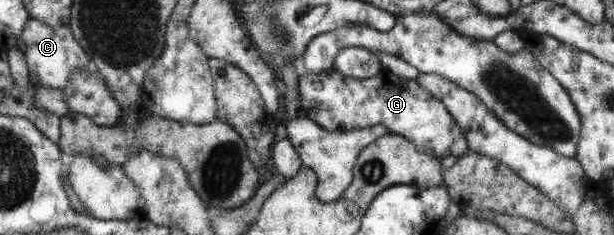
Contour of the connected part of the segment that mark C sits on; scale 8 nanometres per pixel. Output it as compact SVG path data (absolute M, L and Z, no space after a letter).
M30 18L24 24L23 32L17 39L16 47L23 53L29 78L38 78L38 84L44 87L63 90L71 74L93 67L86 51L72 35L69 25L49 26L40 20Z

